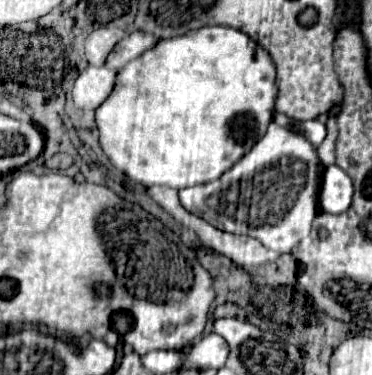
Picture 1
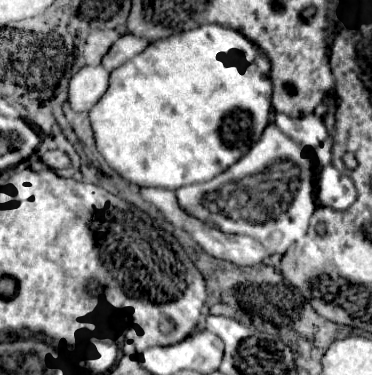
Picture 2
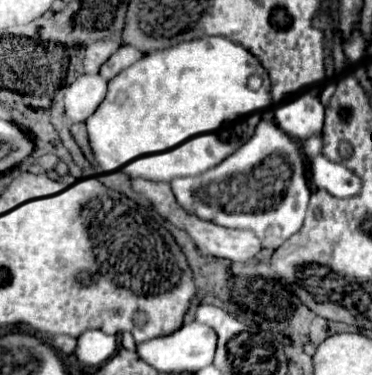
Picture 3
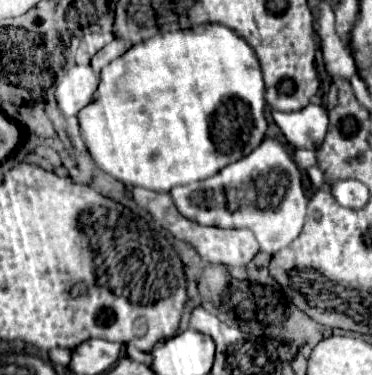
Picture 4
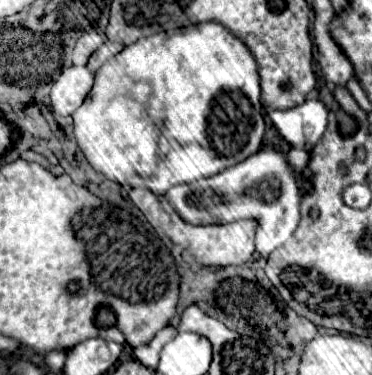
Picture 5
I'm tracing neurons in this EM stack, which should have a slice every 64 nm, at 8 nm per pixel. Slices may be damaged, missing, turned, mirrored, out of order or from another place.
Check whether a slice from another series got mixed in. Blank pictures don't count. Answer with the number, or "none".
none

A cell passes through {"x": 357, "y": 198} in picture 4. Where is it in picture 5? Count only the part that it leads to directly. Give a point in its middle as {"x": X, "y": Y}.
{"x": 357, "y": 196}

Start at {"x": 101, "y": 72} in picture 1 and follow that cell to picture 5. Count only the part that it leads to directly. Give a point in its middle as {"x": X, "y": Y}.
{"x": 70, "y": 92}

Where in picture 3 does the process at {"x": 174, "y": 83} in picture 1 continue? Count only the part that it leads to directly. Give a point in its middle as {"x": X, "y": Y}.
{"x": 186, "y": 118}

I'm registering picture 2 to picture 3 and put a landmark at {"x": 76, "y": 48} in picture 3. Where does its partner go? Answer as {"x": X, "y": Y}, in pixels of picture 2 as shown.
{"x": 73, "y": 39}

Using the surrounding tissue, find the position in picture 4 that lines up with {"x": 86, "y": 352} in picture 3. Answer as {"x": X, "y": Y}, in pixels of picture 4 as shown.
{"x": 89, "y": 361}

